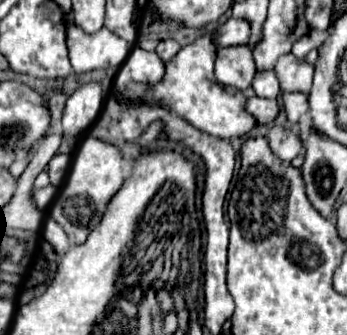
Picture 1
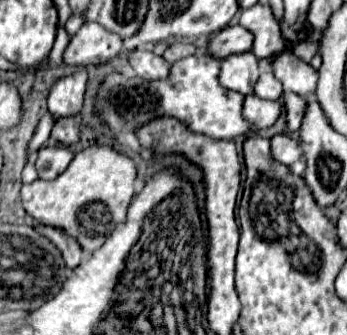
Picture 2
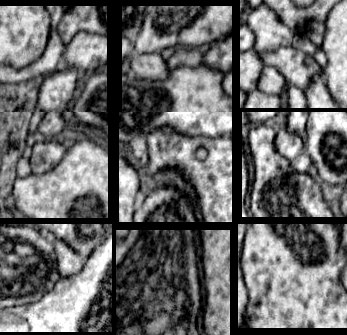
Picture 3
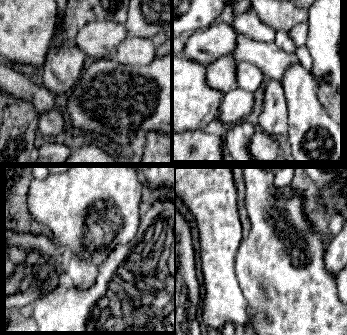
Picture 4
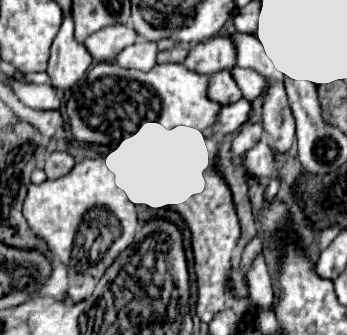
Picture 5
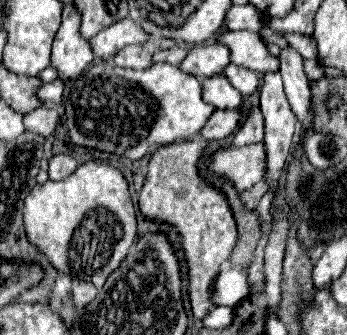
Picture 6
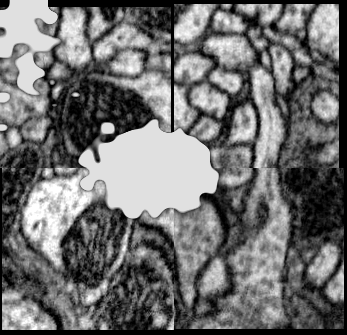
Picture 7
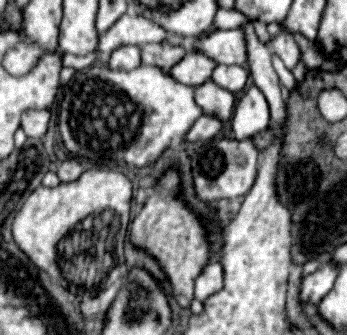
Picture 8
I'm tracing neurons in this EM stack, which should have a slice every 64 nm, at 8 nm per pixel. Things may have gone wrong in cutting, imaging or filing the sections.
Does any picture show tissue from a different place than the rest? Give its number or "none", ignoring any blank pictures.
none

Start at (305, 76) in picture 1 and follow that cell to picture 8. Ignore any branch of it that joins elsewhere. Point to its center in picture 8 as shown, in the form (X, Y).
(229, 48)

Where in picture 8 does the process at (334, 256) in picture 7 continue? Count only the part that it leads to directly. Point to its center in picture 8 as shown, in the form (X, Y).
(315, 287)

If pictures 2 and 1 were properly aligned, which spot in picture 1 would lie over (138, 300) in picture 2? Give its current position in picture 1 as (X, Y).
(129, 296)

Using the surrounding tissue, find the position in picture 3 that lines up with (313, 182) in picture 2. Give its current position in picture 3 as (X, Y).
(323, 175)

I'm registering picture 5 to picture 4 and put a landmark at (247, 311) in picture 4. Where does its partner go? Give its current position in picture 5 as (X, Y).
(245, 310)

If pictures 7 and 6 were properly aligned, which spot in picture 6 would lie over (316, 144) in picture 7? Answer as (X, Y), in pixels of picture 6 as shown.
(324, 140)

